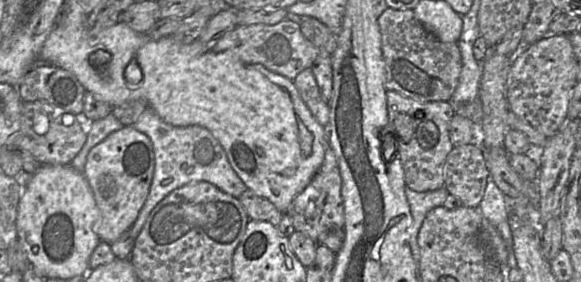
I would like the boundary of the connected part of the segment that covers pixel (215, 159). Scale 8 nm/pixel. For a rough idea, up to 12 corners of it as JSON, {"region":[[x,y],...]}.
{"region":[[150,107],[132,126],[151,140],[155,168],[129,229],[137,237],[173,190],[206,181],[247,189],[222,145],[198,125],[173,126]]}

